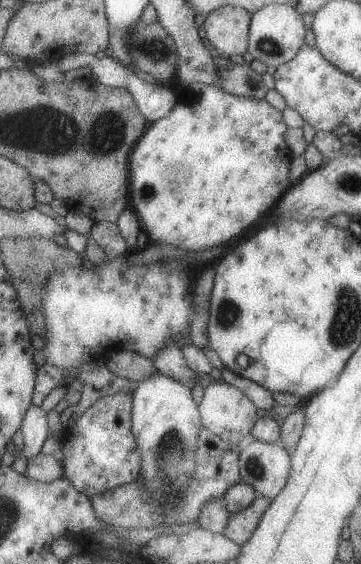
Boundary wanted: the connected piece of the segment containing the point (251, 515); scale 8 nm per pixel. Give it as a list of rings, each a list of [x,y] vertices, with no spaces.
[[[256,496],[246,508],[227,514],[227,526],[224,528],[223,535],[240,547],[254,532],[262,513],[268,508],[269,501],[266,496],[259,498]]]

